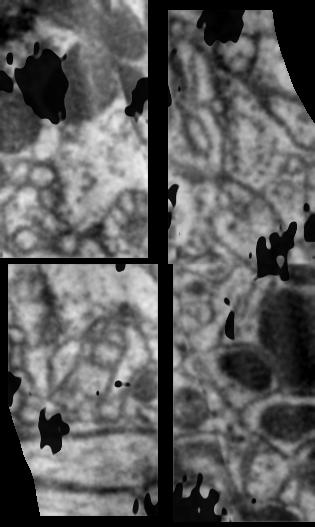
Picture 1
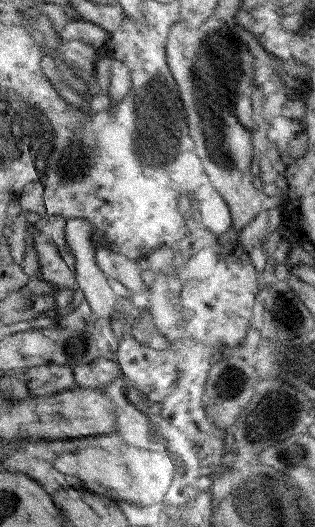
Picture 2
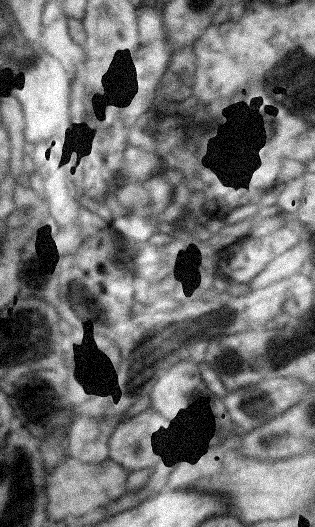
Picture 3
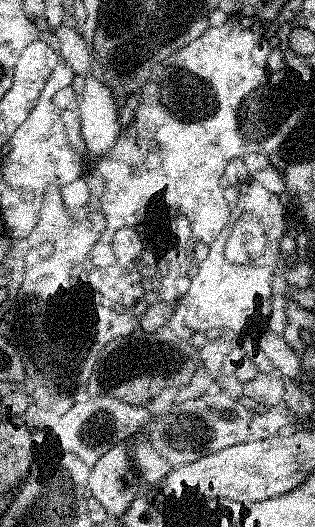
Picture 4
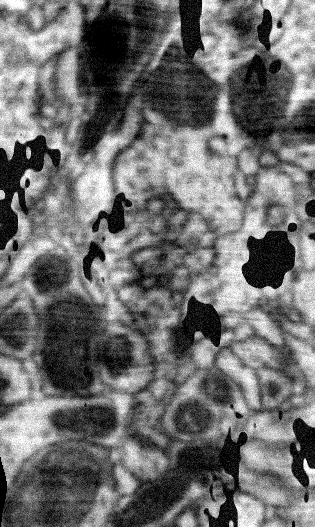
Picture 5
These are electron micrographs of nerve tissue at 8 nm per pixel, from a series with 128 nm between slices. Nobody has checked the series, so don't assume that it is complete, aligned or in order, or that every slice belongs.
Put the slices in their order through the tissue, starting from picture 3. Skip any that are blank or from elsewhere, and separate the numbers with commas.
3, 2, 5, 1, 4

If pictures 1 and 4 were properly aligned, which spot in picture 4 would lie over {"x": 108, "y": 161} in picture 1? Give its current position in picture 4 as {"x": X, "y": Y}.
{"x": 176, "y": 180}

